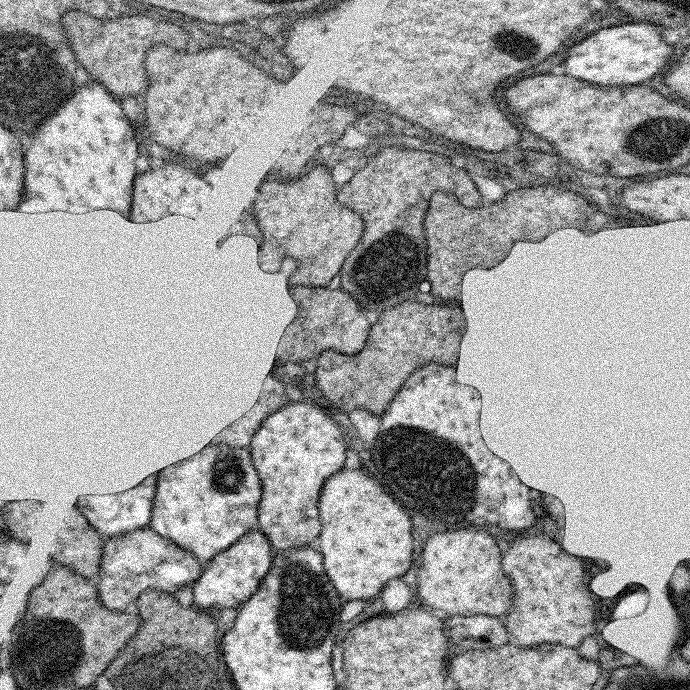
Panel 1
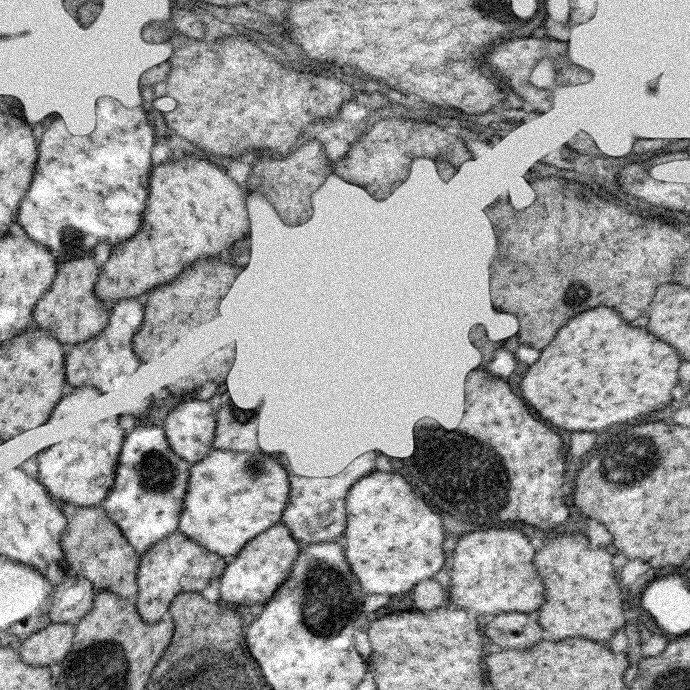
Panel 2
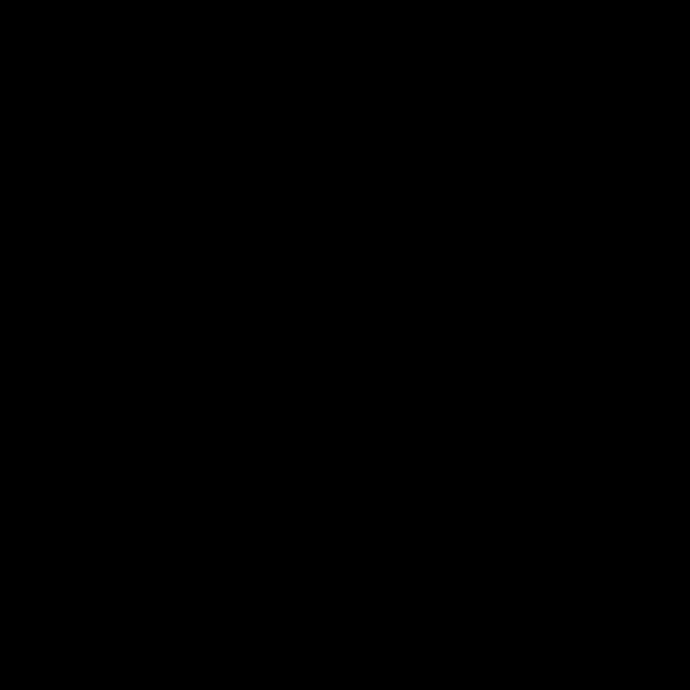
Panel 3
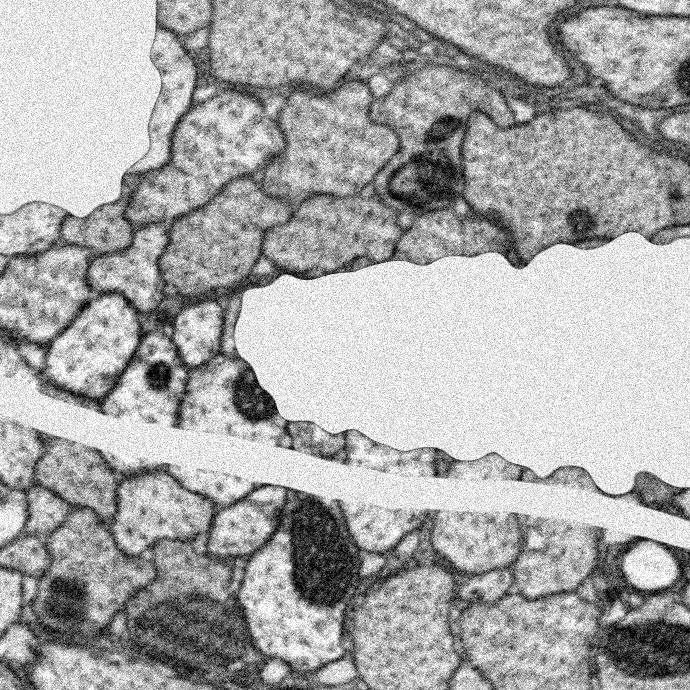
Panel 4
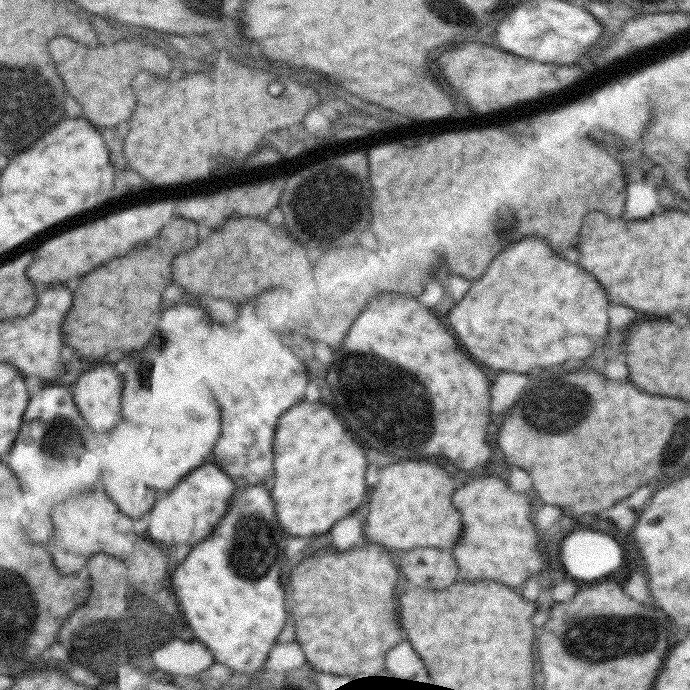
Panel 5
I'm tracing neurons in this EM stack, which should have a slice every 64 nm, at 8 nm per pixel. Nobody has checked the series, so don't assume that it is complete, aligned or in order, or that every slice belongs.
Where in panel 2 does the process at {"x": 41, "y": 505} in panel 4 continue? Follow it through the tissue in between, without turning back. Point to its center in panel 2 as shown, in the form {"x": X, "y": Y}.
{"x": 73, "y": 603}

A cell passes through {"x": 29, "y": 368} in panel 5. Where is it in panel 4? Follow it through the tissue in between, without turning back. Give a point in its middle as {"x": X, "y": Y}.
{"x": 136, "y": 273}

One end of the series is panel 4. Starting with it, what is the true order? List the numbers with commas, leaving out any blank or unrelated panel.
4, 1, 2, 5

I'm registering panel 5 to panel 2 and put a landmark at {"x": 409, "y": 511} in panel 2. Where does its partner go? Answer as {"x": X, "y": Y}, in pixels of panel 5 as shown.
{"x": 332, "y": 438}

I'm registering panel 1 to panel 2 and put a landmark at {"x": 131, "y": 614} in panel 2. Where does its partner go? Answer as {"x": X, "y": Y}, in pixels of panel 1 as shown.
{"x": 92, "y": 601}

